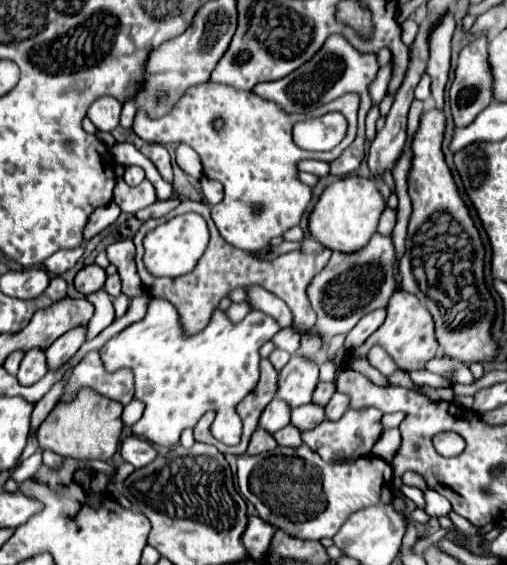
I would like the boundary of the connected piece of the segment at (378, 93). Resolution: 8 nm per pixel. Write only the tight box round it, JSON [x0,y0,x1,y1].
[369,65,391,105]

